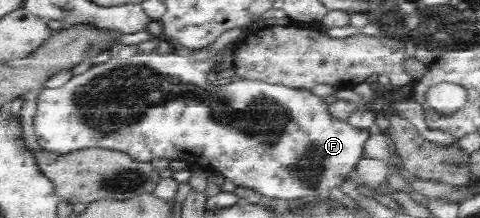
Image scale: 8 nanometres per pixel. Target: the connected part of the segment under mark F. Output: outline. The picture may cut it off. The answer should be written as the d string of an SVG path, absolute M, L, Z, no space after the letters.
M222 50L216 56L209 56L205 60L195 60L175 51L169 54L157 54L155 51L149 53L136 53L128 59L114 58L107 59L102 63L89 66L80 75L72 76L63 86L43 89L37 99L36 115L34 118L34 131L39 146L55 154L67 154L73 150L83 148L107 148L109 150L119 150L119 152L129 155L137 162L146 163L168 163L172 160L183 160L188 164L195 163L197 166L211 167L224 179L231 181L235 187L245 187L256 190L265 199L291 200L297 198L321 197L335 187L340 187L342 181L354 176L357 161L361 160L363 154L363 144L370 135L366 129L353 128L347 121L335 118L329 110L329 104L325 103L323 97L311 93L311 89L293 88L259 80L249 80L243 78L236 82L225 85L215 85L213 81L207 80L217 61L224 58Z

